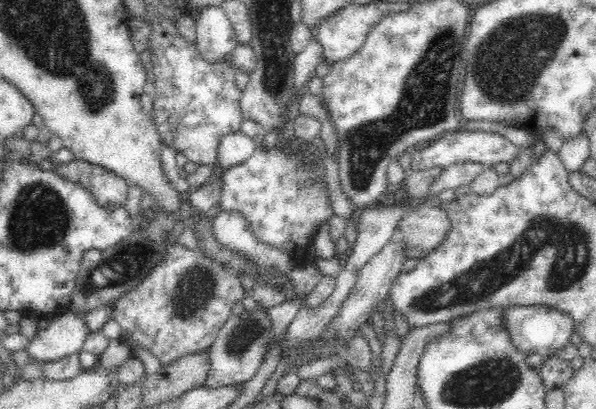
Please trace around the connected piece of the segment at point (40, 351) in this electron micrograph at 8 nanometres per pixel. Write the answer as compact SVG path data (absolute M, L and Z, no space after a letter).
M71 311L58 315L51 324L37 331L23 351L27 352L31 361L41 363L59 361L78 353L90 333L81 318L82 315Z

